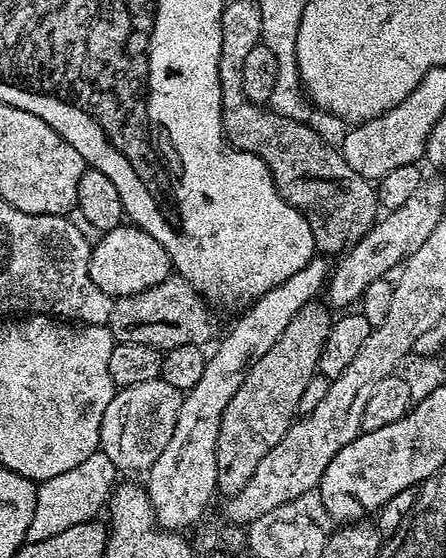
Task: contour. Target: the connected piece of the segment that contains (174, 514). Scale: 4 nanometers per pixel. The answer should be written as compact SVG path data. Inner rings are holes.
M323 256L311 259L301 272L289 276L269 292L265 292L246 307L247 310L231 326L231 331L218 339L219 347L210 351L205 372L193 388L183 394L183 403L177 412L177 424L169 444L165 444L161 456L145 472L145 489L155 521L164 530L186 531L200 521L207 510L211 497L217 494L217 436L221 432L223 410L229 408L229 400L241 388L248 368L259 359L259 355L269 352L277 344L277 336L289 328L289 320L305 308L305 304L320 297L329 277L329 262Z

